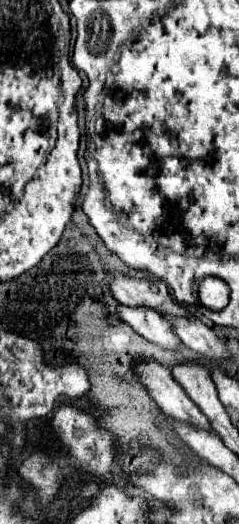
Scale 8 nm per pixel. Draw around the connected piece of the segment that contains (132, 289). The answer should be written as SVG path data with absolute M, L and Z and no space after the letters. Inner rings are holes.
M117 276L113 278L113 296L125 304L125 306L145 306L161 316L175 316L175 318L187 318L193 320L193 316L179 306L175 300L171 300L167 286L161 280L151 278L129 278L129 276Z

